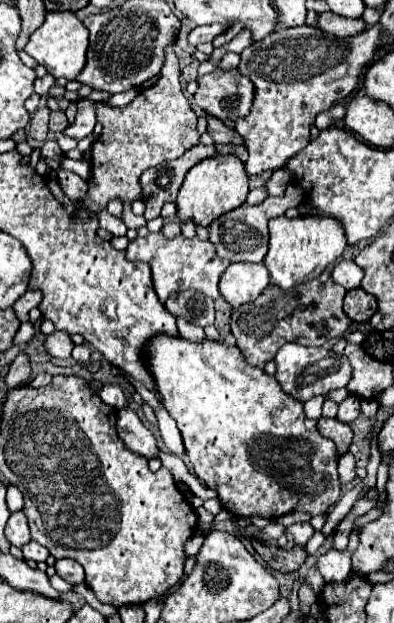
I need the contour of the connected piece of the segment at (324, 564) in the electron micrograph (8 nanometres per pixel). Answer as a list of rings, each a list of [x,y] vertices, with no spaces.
[[[354,528],[354,532],[350,534],[350,542],[348,548],[344,550],[328,550],[326,554],[322,554],[316,562],[318,572],[322,574],[322,578],[326,582],[344,582],[348,578],[348,574],[352,572],[352,564],[350,564],[350,556],[352,552],[358,548],[358,536],[360,536],[362,528]]]

